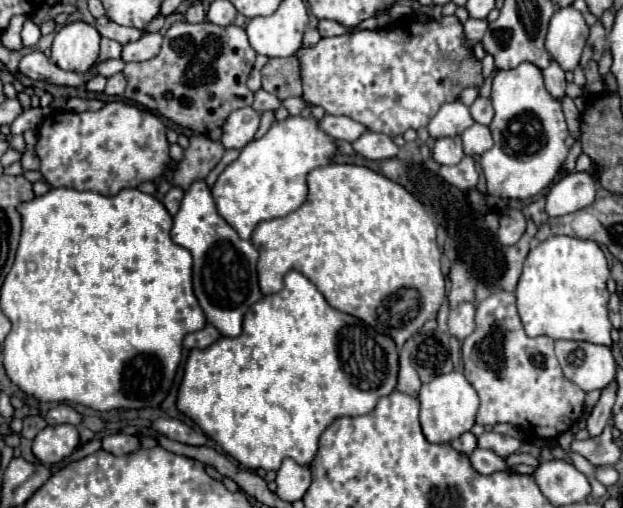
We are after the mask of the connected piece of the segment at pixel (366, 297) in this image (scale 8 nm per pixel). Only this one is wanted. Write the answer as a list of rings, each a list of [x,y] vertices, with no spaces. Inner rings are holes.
[[[328,164],[328,166],[320,166],[320,168],[314,168],[310,174],[308,174],[308,200],[296,210],[296,212],[290,212],[288,216],[284,218],[274,218],[274,220],[266,220],[266,222],[260,222],[252,234],[252,244],[258,248],[260,252],[260,258],[258,258],[258,282],[260,282],[260,290],[262,294],[272,294],[272,292],[278,292],[278,288],[282,288],[282,280],[284,276],[288,274],[288,270],[300,270],[304,272],[314,284],[316,288],[324,294],[326,302],[340,310],[340,312],[346,312],[346,314],[352,314],[356,318],[360,318],[362,322],[370,324],[372,328],[380,328],[380,332],[388,338],[392,338],[396,342],[396,348],[402,348],[402,344],[412,338],[428,320],[434,320],[444,298],[446,298],[446,280],[444,280],[444,274],[442,274],[442,254],[440,254],[440,248],[438,248],[438,242],[436,242],[436,224],[432,220],[432,216],[426,212],[426,208],[406,190],[402,188],[400,184],[388,180],[386,176],[378,174],[378,172],[372,172],[370,168],[366,166],[354,166],[354,164]]]

